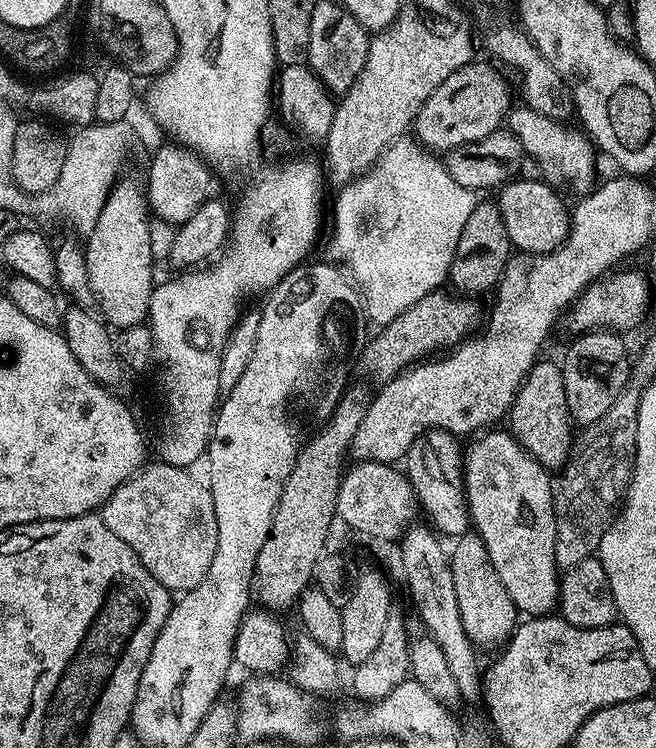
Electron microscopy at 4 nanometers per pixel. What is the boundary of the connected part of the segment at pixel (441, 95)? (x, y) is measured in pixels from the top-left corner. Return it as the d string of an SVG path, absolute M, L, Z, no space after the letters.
M473 62L459 68L446 78L446 82L442 82L442 86L438 86L438 90L434 90L434 94L430 94L430 98L426 98L414 121L415 139L425 149L444 154L451 148L461 148L463 144L473 144L486 138L505 123L514 104L512 92L504 81L505 73L488 64Z

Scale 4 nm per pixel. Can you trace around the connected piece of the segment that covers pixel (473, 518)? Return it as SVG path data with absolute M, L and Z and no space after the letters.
M488 430L483 434L477 435L472 445L463 449L464 458L464 499L468 501L468 519L471 527L482 538L482 542L486 542L486 550L490 554L490 562L494 562L494 570L498 570L498 578L502 578L502 586L506 586L506 594L510 594L510 598L516 604L517 613L523 614L525 617L547 616L557 611L560 603L560 578L561 573L558 571L556 563L556 555L554 554L554 546L556 545L556 506L554 503L554 484L548 481L550 476L549 469L543 468L538 461L526 451L520 443L512 436L511 431L492 432L496 430Z

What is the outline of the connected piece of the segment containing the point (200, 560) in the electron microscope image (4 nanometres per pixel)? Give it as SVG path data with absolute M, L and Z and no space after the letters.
M163 462L149 463L125 484L118 486L102 509L106 526L138 554L142 566L162 582L162 586L176 594L183 594L196 588L202 578L206 578L206 570L210 570L210 562L214 562L214 550L218 550L218 522L214 518L214 502L212 489L203 479L191 476L188 468L175 468L173 464Z

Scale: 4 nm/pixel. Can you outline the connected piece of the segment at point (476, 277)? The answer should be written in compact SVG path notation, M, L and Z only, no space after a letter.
M477 202L470 218L462 229L462 238L452 255L452 265L448 271L447 283L457 288L457 293L465 297L479 297L479 292L491 293L500 282L500 276L508 265L508 257L514 249L506 234L506 222L502 222L499 203L484 204Z

